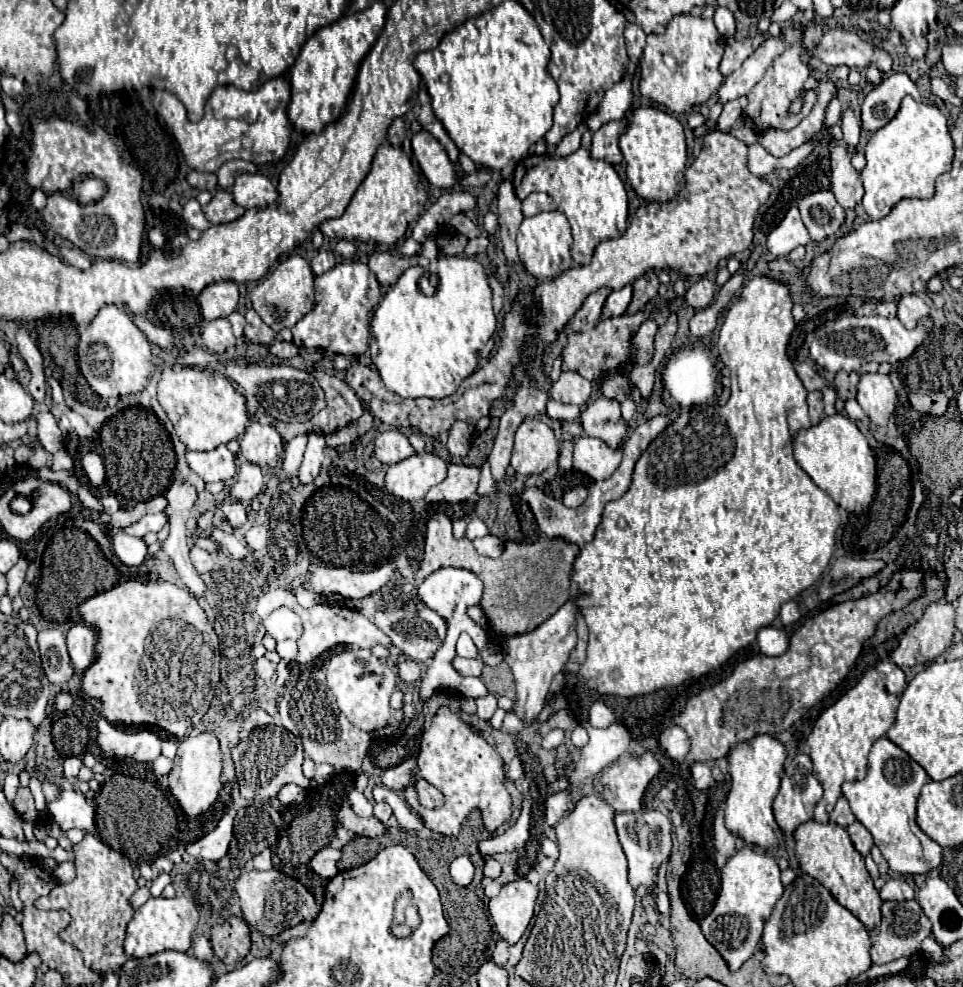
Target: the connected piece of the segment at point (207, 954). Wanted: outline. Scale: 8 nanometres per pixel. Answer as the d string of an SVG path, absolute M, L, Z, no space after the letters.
M197 934L193 936L193 948L191 952L199 958L199 960L211 960L213 958L213 950L209 944L209 938L205 934Z

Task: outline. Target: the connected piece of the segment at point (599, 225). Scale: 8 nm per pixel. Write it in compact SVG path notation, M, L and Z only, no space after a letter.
M579 148L567 158L527 156L515 168L513 188L517 198L527 198L531 192L547 192L557 208L567 216L573 230L571 256L575 264L591 262L593 250L607 238L617 238L627 230L627 192L615 168L603 160L593 160L589 150Z

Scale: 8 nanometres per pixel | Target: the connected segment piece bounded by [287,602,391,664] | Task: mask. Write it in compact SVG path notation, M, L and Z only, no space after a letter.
M287 602L287 606L291 606L303 620L303 634L297 640L297 644L299 644L297 662L299 664L307 664L313 661L313 658L317 658L319 654L323 654L327 648L331 648L335 644L349 644L349 646L355 646L355 648L371 648L375 644L387 646L391 642L377 626L373 626L357 610L345 608L345 606L339 606L339 604L337 606L317 604L313 608L301 608L297 602Z

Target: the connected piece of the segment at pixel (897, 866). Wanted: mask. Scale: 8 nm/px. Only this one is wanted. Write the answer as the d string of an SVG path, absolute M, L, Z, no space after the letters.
M881 736L871 748L865 780L843 784L843 796L849 800L855 818L871 832L875 846L881 850L893 872L927 874L941 864L941 846L915 824L915 804L923 784L929 780L927 772L915 760L887 736Z

